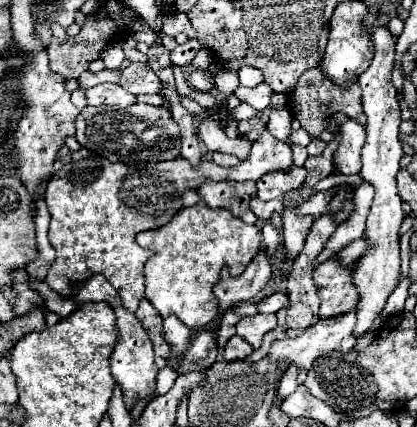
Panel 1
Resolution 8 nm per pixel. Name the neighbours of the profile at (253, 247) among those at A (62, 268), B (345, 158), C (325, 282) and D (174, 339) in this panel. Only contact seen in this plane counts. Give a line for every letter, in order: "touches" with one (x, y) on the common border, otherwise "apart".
A: touches (149, 248)
B: apart
C: apart
D: touches (180, 320)

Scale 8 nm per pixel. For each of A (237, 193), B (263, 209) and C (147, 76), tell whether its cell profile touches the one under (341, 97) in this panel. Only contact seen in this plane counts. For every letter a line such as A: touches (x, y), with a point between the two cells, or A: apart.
A: apart
B: apart
C: apart

